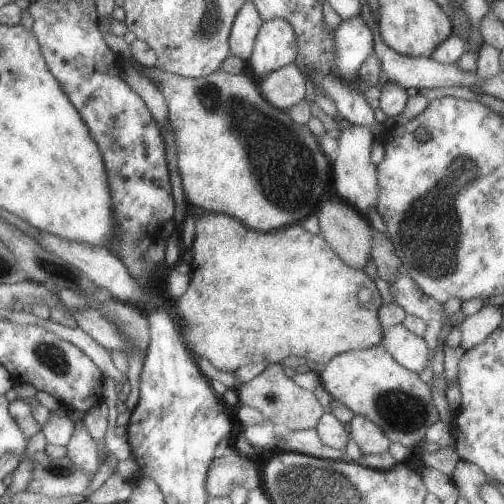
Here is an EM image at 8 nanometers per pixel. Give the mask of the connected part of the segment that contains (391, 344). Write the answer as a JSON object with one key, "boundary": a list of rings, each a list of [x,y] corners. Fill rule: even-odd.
{"boundary":[[[399,323],[384,331],[382,344],[404,368],[420,374],[430,365],[432,352],[424,337],[410,332]]]}

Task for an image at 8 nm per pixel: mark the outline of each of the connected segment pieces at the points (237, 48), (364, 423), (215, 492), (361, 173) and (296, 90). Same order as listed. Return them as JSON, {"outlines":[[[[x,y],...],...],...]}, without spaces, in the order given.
{"outlines":[[[[245,1],[242,10],[238,11],[238,16],[234,19],[230,33],[229,48],[232,55],[239,56],[248,62],[262,23],[262,17],[253,1]]],[[[354,415],[349,426],[351,438],[363,454],[382,454],[390,448],[390,438],[369,418]]],[[[234,450],[226,456],[214,457],[206,477],[206,492],[210,497],[229,497],[236,486],[247,491],[261,486],[260,468],[240,454]]],[[[351,125],[334,135],[338,140],[338,156],[332,161],[331,170],[336,195],[368,218],[371,208],[377,209],[378,204],[378,168],[370,160],[376,134],[370,128]]],[[[295,62],[290,63],[265,76],[260,92],[272,106],[287,111],[306,96],[306,78]]]]}

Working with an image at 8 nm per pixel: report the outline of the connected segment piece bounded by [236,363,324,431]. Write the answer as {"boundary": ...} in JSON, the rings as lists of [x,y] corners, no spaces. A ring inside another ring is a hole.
{"boundary":[[[280,363],[269,364],[265,370],[249,382],[242,382],[236,389],[239,402],[259,410],[266,420],[278,425],[286,425],[289,431],[300,431],[316,428],[324,414],[324,406],[312,392],[298,386],[294,379],[284,374]]]}

